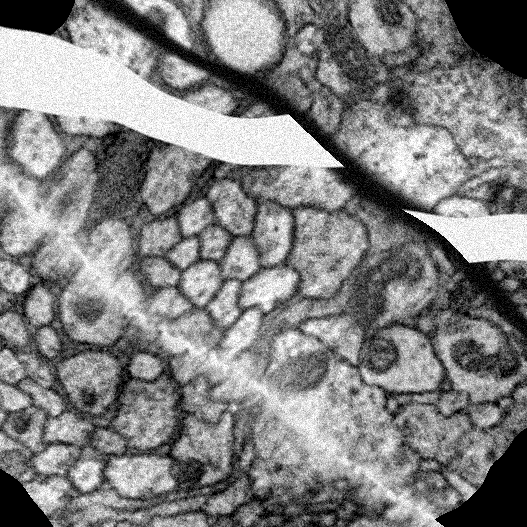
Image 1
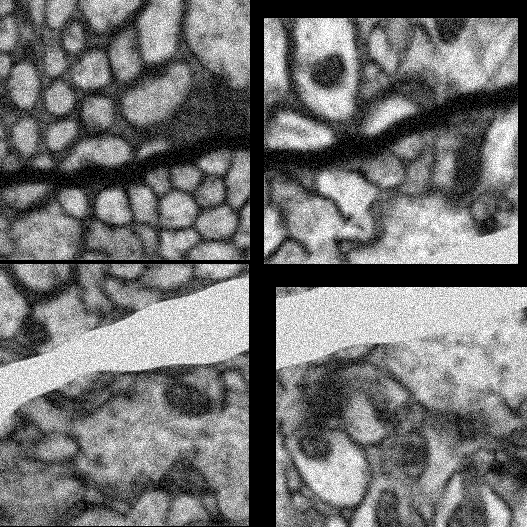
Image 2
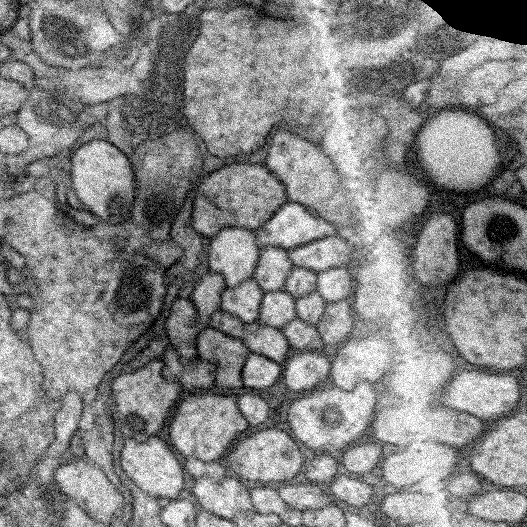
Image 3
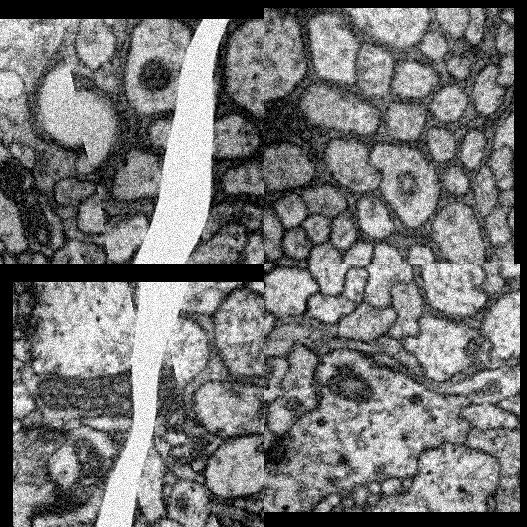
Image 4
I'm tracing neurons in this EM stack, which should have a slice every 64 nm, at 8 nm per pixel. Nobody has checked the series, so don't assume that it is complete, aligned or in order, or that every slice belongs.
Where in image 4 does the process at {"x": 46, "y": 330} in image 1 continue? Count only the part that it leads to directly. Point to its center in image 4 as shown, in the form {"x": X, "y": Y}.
{"x": 456, "y": 182}

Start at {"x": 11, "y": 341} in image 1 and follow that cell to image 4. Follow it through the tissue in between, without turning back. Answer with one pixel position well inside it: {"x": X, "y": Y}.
{"x": 473, "y": 144}

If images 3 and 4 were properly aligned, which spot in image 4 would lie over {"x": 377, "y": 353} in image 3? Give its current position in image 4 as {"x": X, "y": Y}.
{"x": 343, "y": 154}

